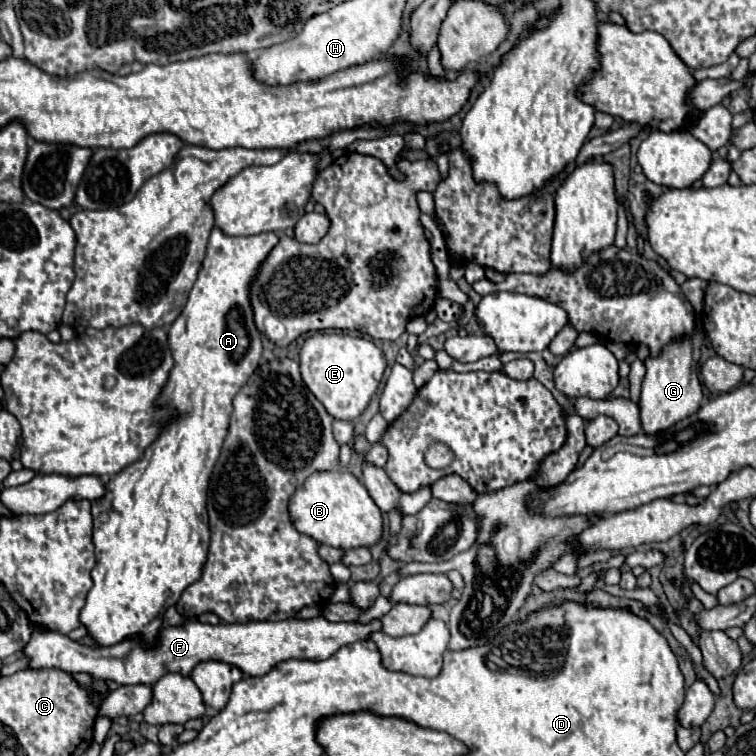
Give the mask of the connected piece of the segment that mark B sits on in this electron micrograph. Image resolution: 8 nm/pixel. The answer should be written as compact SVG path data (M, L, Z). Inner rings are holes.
M325 471L313 473L303 487L293 493L289 513L297 531L309 535L321 545L331 545L343 551L355 547L377 545L383 537L383 513L371 499L365 485L351 473Z

